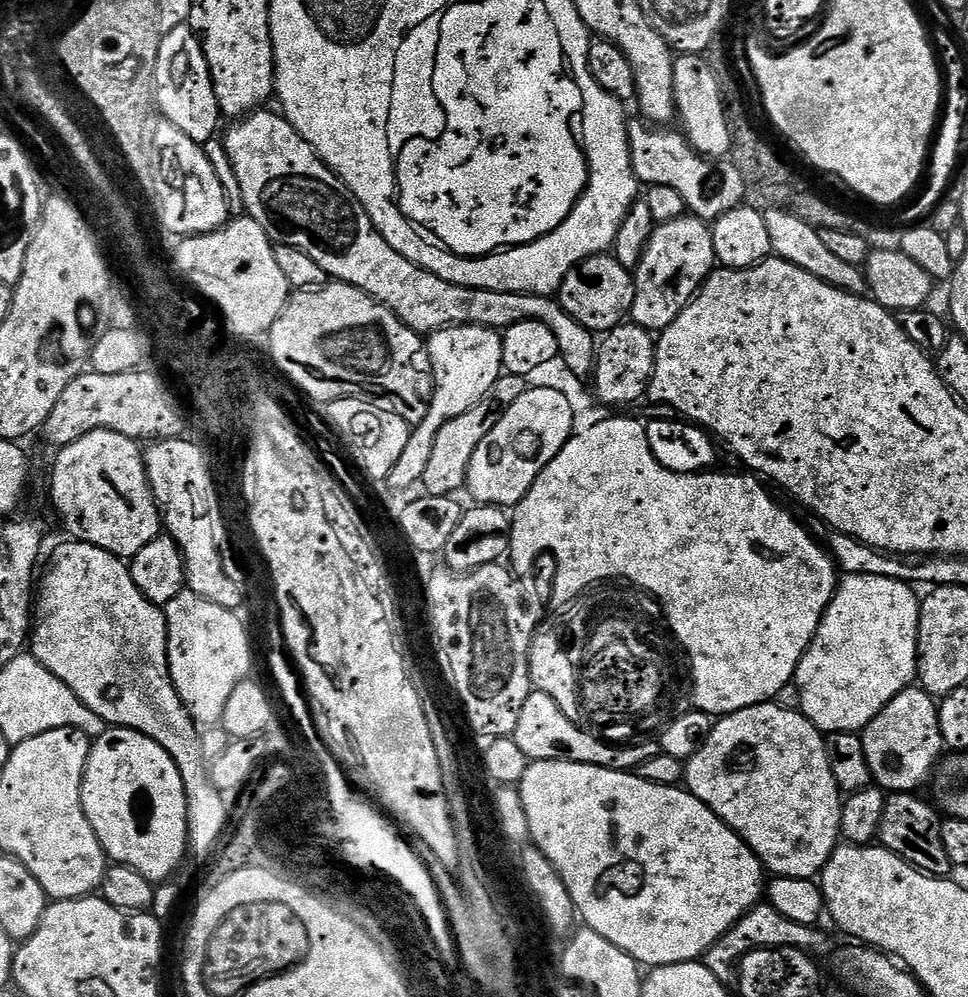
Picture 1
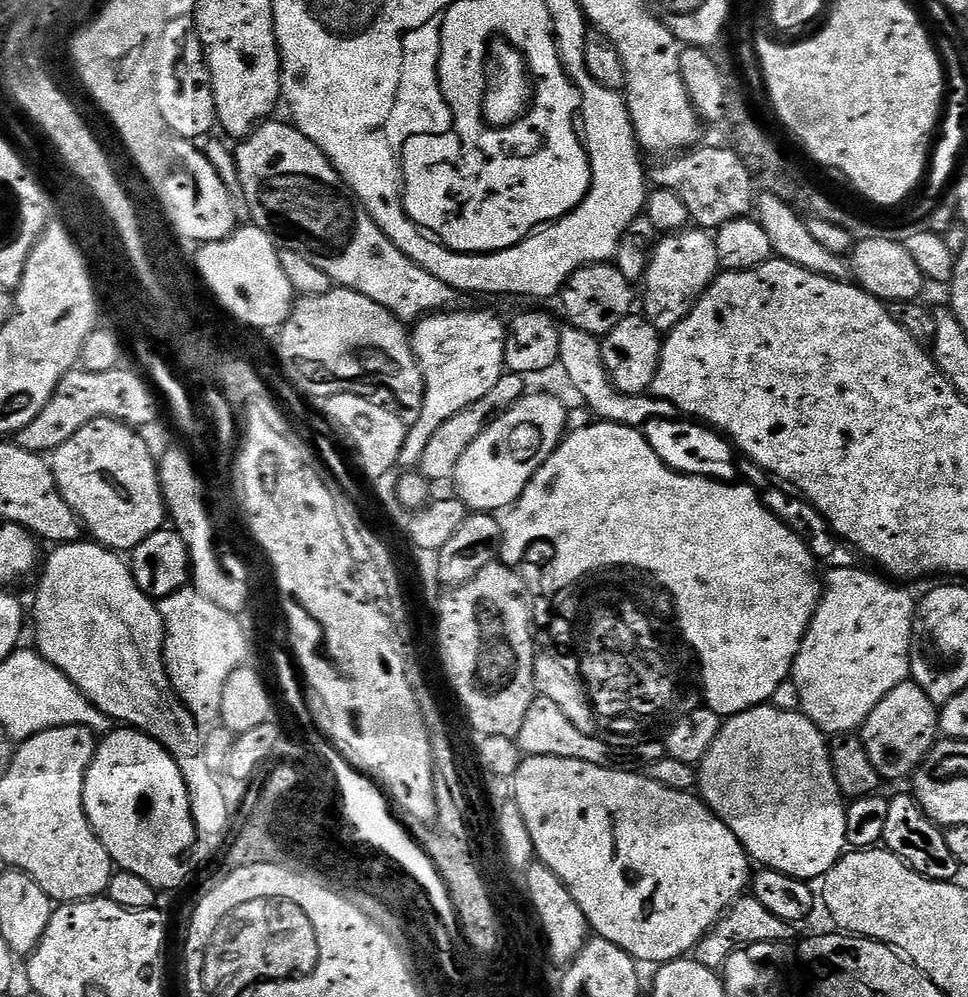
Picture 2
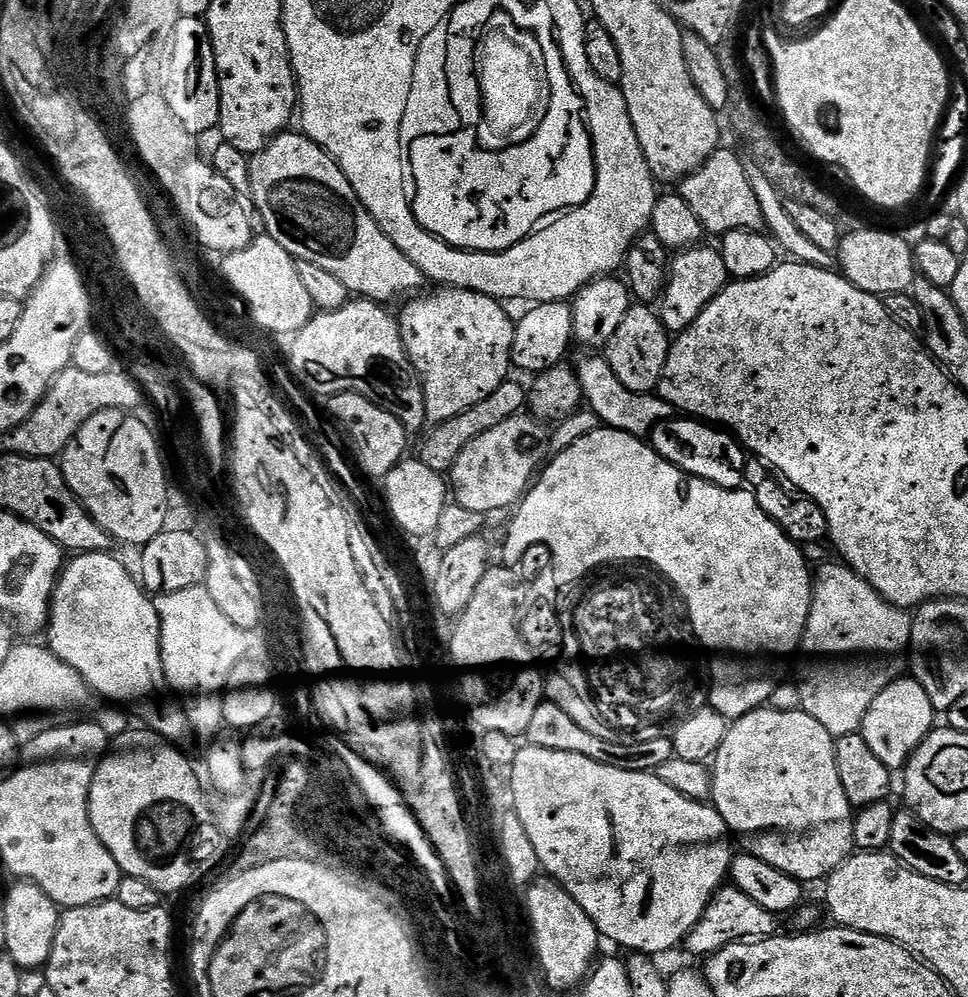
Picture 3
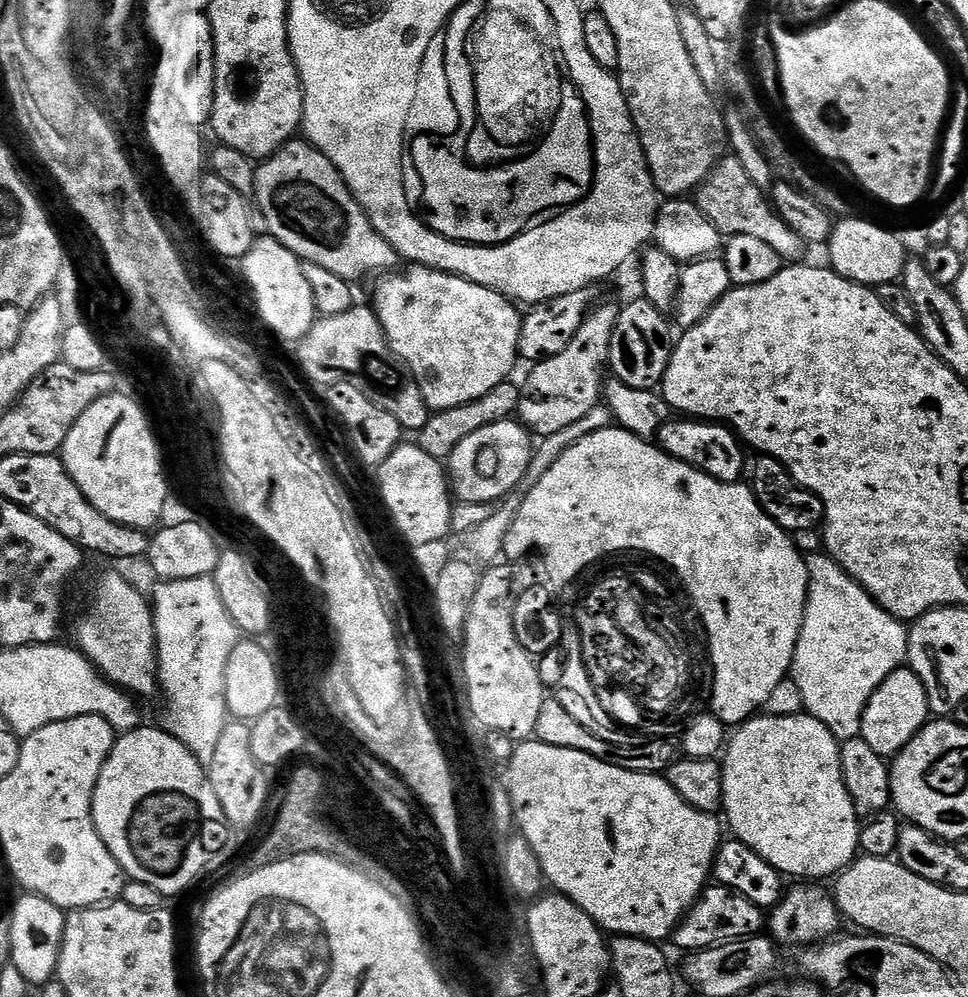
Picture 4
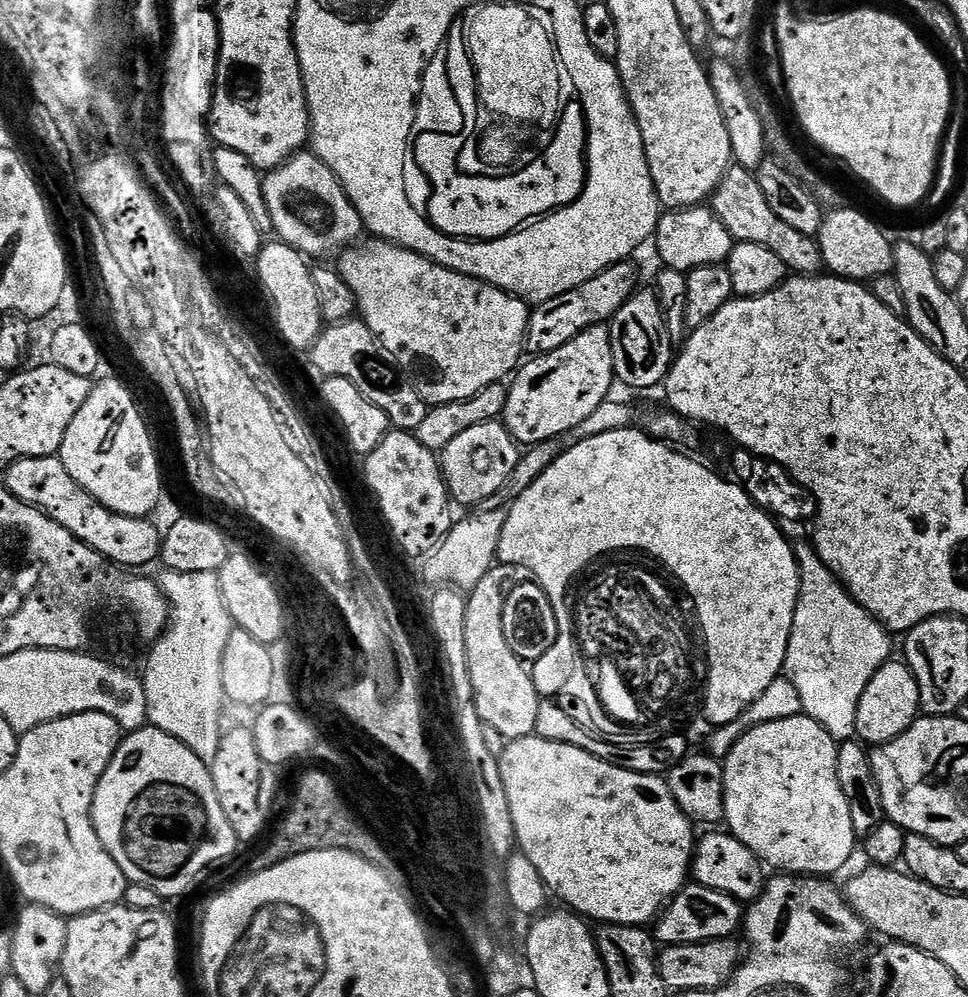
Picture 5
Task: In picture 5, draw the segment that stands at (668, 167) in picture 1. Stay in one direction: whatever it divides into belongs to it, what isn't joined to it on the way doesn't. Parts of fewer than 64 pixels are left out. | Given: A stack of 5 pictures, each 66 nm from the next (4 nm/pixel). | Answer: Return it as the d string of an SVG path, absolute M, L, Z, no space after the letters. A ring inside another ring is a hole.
M739 166L729 168L715 190L710 207L722 226L730 230L733 241L742 244L754 242L758 246L766 246L766 250L774 250L774 254L782 258L789 273L815 276L824 268L819 239L798 234L798 230L793 230L787 222L782 222L782 218L778 218L778 214L766 206L766 194L762 194L762 186L758 186L755 171Z

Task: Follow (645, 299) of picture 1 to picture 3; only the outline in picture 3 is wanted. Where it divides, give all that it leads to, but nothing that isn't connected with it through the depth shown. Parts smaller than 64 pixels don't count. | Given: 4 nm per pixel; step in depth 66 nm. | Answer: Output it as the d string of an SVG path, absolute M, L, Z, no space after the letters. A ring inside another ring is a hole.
M697 246L677 251L671 257L666 273L666 283L658 301L658 315L664 329L670 334L685 332L690 325L718 298L718 294L730 282L726 262L722 262L719 247Z

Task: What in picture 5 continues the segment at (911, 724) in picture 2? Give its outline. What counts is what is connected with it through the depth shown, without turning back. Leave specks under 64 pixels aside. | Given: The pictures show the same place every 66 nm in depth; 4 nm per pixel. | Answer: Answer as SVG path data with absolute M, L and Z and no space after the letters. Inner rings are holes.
M890 659L881 666L878 674L874 674L874 678L870 678L870 686L862 690L862 698L858 702L856 736L868 746L885 744L905 732L921 712L920 691L914 674L903 659Z

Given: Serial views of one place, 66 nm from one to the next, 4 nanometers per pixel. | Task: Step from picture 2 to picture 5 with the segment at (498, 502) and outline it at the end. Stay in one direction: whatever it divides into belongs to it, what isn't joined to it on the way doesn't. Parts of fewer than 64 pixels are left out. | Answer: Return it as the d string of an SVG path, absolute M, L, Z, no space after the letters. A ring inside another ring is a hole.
M501 421L480 423L458 434L440 456L449 497L457 504L475 507L503 487L520 457L520 448Z

